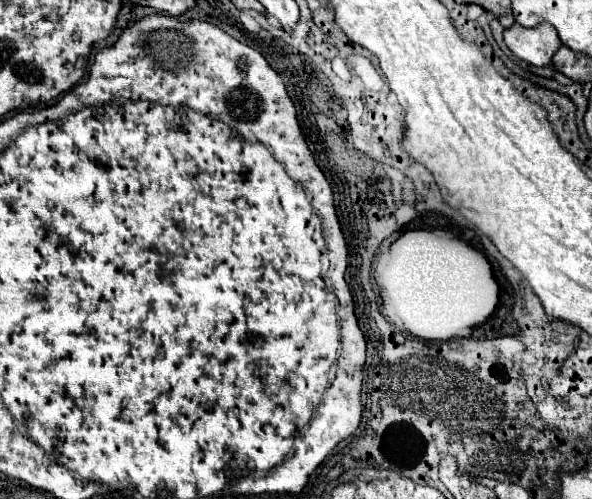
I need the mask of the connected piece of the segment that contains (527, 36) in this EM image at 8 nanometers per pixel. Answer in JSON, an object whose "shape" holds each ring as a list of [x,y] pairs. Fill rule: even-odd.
{"shape":[[[514,24],[504,32],[504,42],[516,58],[532,66],[552,66],[554,52],[562,46],[550,24],[540,24],[536,28]]]}

